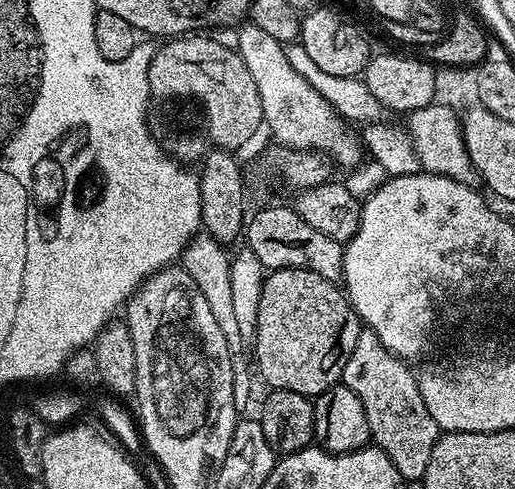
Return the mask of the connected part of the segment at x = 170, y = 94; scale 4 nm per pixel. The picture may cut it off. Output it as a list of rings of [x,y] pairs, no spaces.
[[[178,35],[166,40],[162,44],[165,46],[154,52],[149,68],[149,104],[156,136],[165,152],[182,163],[200,162],[212,148],[237,151],[256,135],[265,120],[259,103],[259,87],[255,87],[247,63],[243,63],[236,48],[228,49],[223,42],[205,36],[209,35]]]

